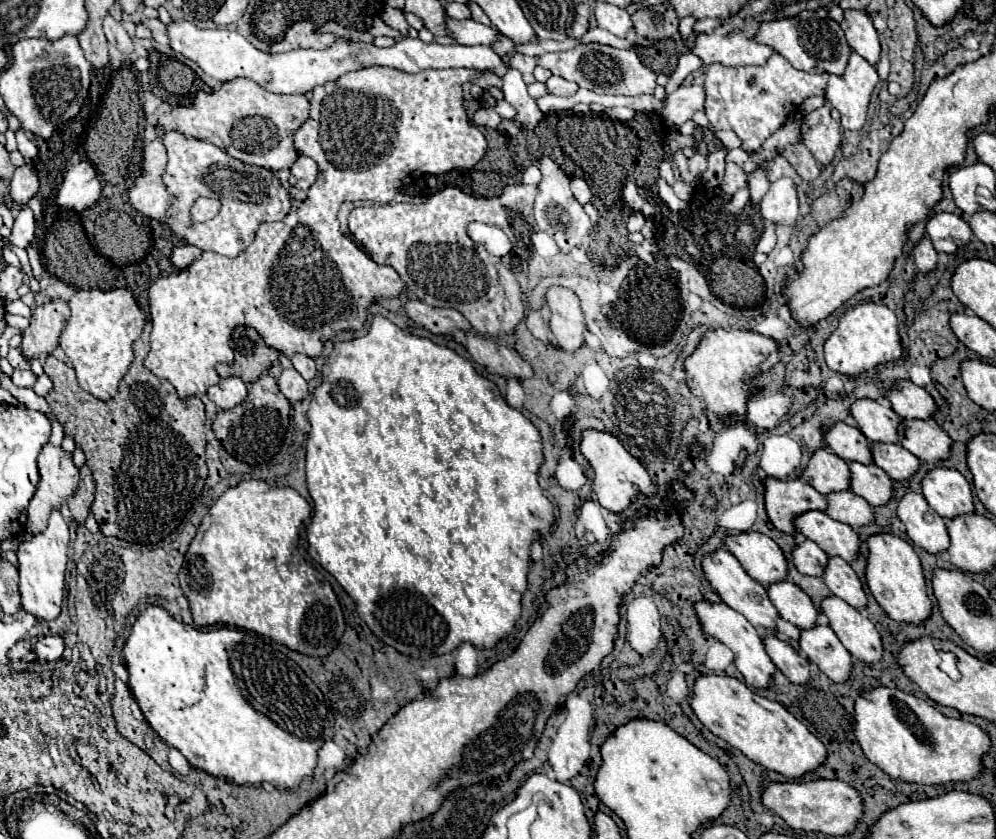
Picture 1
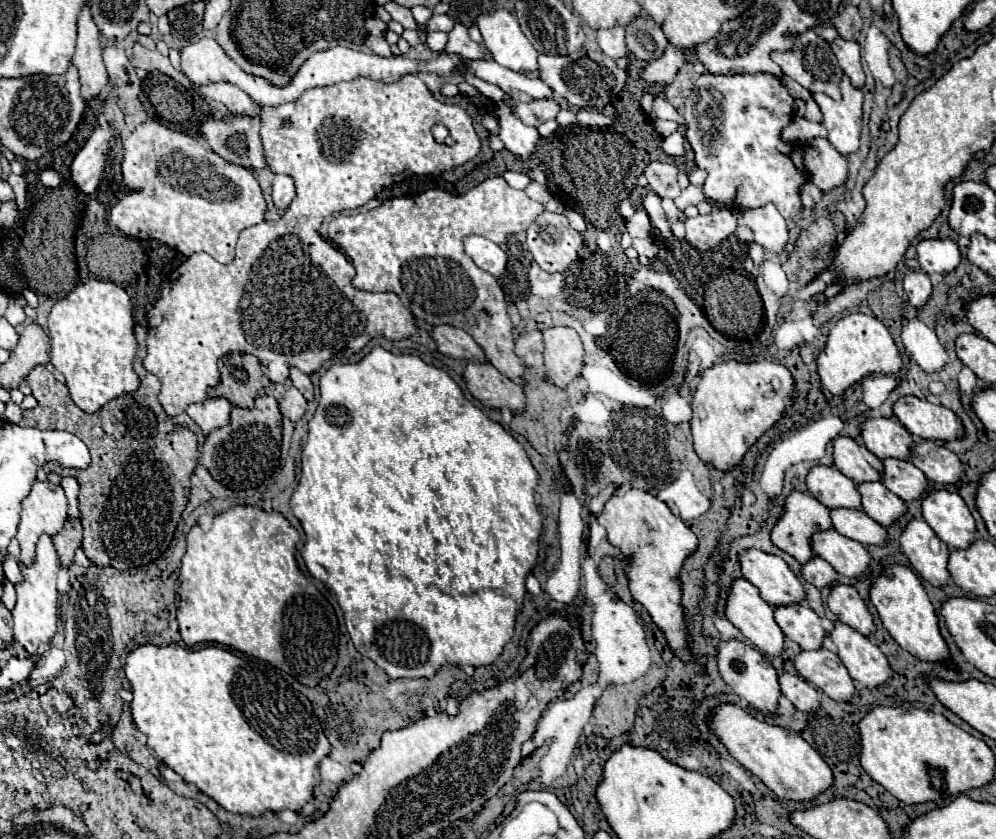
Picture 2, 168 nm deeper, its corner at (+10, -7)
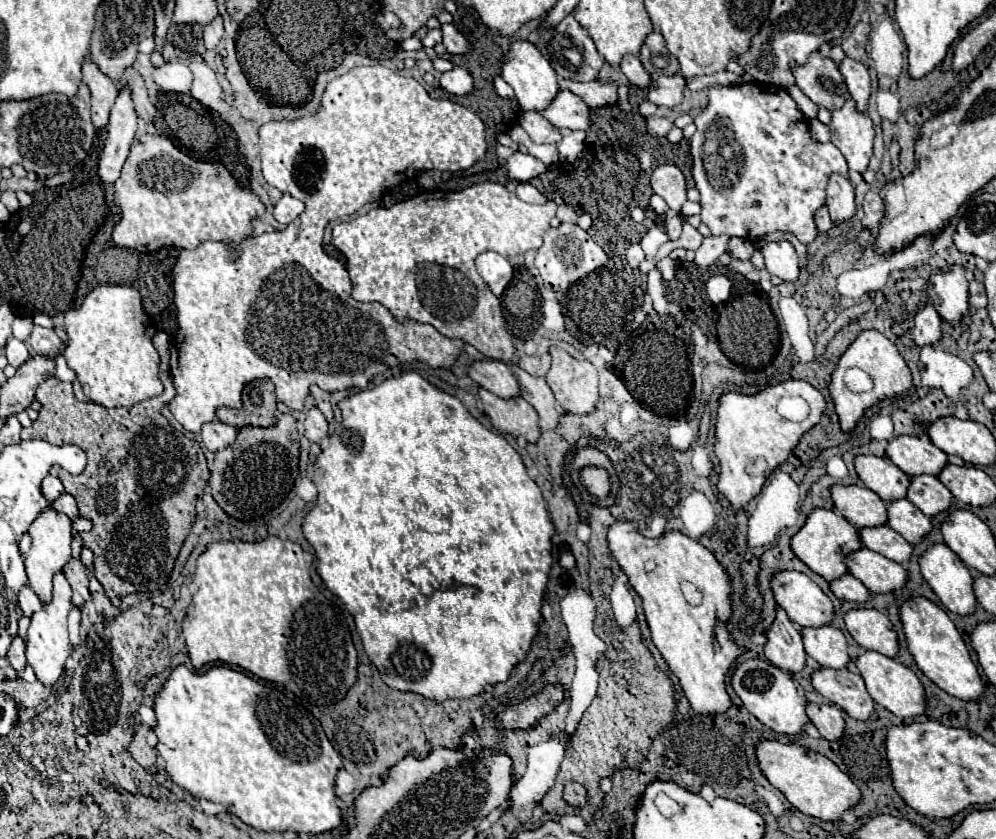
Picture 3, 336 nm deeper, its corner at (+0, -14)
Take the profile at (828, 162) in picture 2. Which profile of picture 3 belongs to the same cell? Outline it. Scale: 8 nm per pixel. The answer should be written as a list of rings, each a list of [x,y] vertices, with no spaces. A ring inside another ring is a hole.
[[[833,174],[827,184],[827,210],[833,224],[843,224],[855,214],[855,188],[839,174]]]

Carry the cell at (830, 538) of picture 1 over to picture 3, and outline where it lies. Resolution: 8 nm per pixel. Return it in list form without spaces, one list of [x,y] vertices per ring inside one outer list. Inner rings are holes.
[[[869,548],[847,554],[845,564],[849,566],[849,572],[859,578],[871,592],[887,594],[903,588],[907,582],[907,570],[901,564]]]

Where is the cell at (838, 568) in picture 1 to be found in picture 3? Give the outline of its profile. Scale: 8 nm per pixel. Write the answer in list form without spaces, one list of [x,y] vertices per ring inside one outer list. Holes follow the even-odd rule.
[[[875,608],[849,610],[845,616],[845,624],[849,634],[861,648],[875,650],[889,658],[897,658],[899,652],[897,632],[893,630],[891,620],[883,612]]]

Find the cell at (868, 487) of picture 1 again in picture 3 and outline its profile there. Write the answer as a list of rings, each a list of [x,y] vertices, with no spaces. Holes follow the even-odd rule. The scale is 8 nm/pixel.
[[[907,498],[889,502],[887,512],[889,512],[889,528],[899,532],[911,544],[919,544],[925,538],[925,534],[933,530],[931,520]]]

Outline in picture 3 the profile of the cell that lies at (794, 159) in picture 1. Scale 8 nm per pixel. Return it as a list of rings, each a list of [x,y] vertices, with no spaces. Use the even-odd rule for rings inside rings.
[[[825,206],[817,210],[817,214],[815,214],[815,224],[817,224],[817,232],[819,232],[819,234],[831,230],[833,224],[831,224],[831,218],[829,218],[829,212],[827,212]]]

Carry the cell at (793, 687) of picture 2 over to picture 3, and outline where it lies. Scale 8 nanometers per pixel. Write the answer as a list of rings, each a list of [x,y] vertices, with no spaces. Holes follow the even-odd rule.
[[[813,702],[807,704],[807,716],[809,720],[817,726],[817,730],[821,732],[821,736],[829,742],[843,738],[845,732],[845,720],[841,716],[841,710],[837,706],[825,704],[825,706],[817,706]]]

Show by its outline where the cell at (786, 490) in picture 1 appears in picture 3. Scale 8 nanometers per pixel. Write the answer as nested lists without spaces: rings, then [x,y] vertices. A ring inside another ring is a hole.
[[[815,508],[805,526],[791,538],[791,548],[795,552],[795,556],[799,560],[803,560],[813,572],[817,572],[819,576],[823,576],[827,582],[835,580],[835,578],[841,578],[843,574],[849,572],[847,564],[843,562],[843,558],[849,554],[849,552],[855,552],[859,550],[863,544],[861,544],[861,538],[859,538],[859,532],[853,524],[849,524],[841,514],[837,514],[835,510],[823,510],[823,508]]]

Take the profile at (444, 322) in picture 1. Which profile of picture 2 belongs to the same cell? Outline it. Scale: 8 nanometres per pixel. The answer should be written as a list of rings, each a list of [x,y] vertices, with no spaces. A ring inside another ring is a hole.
[[[435,325],[431,329],[431,337],[443,355],[449,355],[455,359],[473,359],[473,361],[487,363],[483,349],[473,341],[473,337],[469,333],[465,333],[459,327]]]

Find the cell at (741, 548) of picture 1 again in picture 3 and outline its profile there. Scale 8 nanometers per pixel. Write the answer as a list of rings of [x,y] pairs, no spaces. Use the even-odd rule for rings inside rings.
[[[779,572],[773,576],[771,580],[771,588],[775,592],[775,600],[777,604],[787,612],[787,616],[791,618],[791,622],[799,624],[801,628],[805,626],[827,626],[833,620],[833,602],[829,600],[829,596],[805,574],[801,572]]]

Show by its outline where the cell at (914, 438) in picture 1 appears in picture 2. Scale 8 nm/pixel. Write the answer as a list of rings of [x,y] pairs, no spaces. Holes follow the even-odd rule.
[[[917,439],[911,447],[909,461],[917,469],[921,469],[927,475],[927,479],[941,485],[957,483],[963,475],[959,457],[953,451],[945,449],[941,443],[931,439]]]

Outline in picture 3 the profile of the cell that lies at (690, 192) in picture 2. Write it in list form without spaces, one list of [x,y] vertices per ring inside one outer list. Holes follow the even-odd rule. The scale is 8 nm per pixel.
[[[679,214],[679,216],[673,216],[671,220],[667,220],[667,232],[669,232],[670,240],[677,240],[681,235],[681,226],[683,226],[685,218]]]

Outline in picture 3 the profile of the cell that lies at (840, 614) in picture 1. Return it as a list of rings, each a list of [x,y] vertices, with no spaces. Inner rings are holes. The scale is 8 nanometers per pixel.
[[[865,652],[857,658],[857,668],[865,680],[865,686],[871,694],[871,698],[881,704],[883,708],[887,708],[889,712],[893,712],[899,718],[915,718],[921,716],[927,708],[925,702],[925,688],[921,684],[921,680],[915,676],[915,672],[911,672],[907,666],[879,654],[879,652]]]

